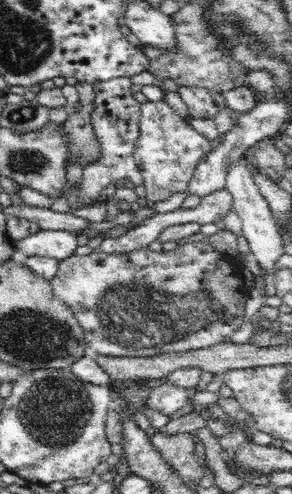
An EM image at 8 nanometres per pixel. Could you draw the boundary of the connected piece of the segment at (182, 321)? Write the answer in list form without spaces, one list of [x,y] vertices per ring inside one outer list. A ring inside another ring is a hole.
[[[195,241],[178,245],[172,251],[162,250],[159,252],[152,251],[148,247],[136,249],[132,252],[125,253],[107,253],[100,249],[93,249],[91,253],[83,256],[71,256],[61,261],[57,265],[55,275],[50,279],[52,292],[54,296],[66,303],[73,311],[75,318],[78,320],[81,330],[83,330],[87,351],[92,356],[104,357],[154,357],[165,353],[179,353],[199,351],[199,349],[209,348],[213,345],[231,342],[231,337],[243,325],[245,314],[245,301],[248,298],[245,278],[243,278],[243,265],[239,259],[226,253],[218,252],[209,242]]]

